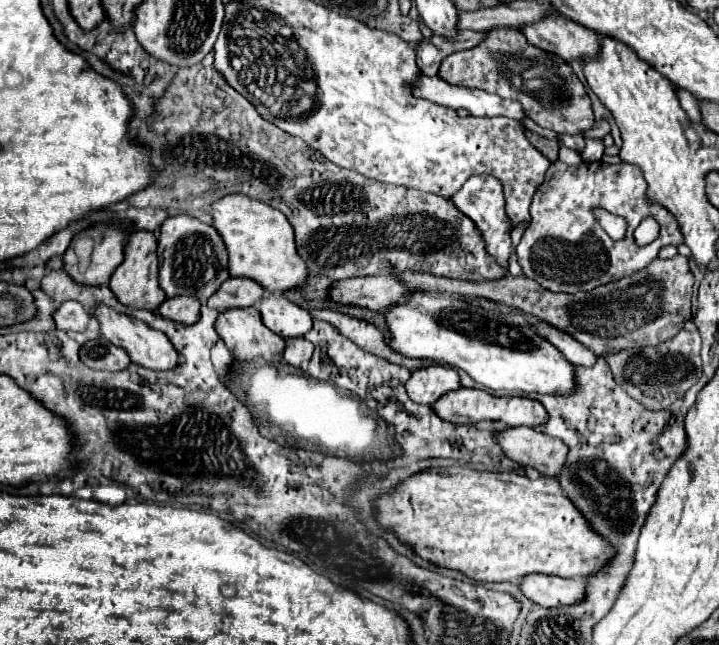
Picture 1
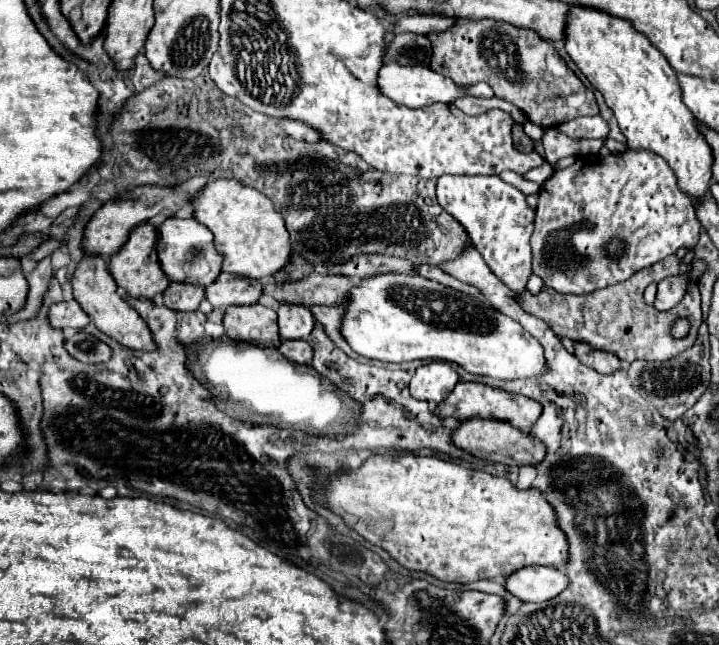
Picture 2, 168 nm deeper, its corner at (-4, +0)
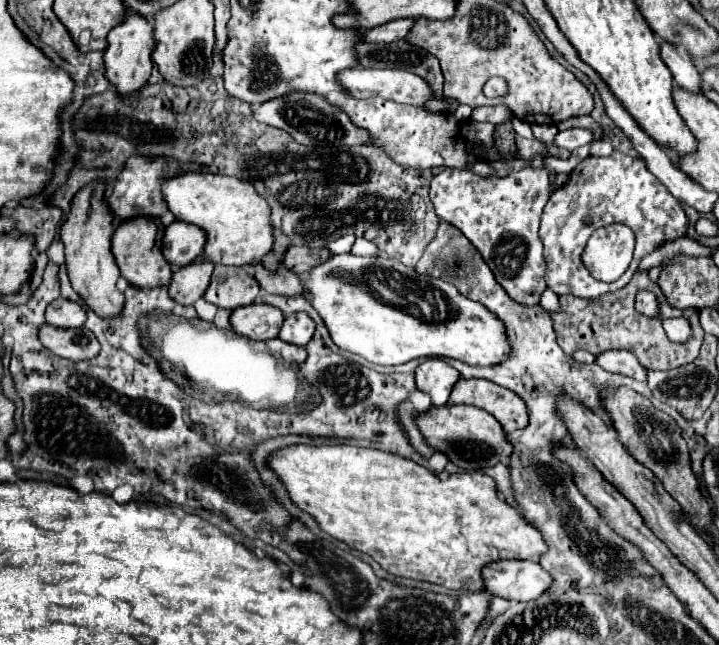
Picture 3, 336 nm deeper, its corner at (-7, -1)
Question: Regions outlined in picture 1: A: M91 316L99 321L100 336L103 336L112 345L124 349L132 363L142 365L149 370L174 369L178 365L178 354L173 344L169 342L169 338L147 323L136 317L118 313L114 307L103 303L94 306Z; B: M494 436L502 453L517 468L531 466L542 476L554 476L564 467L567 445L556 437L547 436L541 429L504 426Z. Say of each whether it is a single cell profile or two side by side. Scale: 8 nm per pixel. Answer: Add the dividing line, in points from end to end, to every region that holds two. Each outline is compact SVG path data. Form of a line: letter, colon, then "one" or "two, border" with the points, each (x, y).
A: one
B: one

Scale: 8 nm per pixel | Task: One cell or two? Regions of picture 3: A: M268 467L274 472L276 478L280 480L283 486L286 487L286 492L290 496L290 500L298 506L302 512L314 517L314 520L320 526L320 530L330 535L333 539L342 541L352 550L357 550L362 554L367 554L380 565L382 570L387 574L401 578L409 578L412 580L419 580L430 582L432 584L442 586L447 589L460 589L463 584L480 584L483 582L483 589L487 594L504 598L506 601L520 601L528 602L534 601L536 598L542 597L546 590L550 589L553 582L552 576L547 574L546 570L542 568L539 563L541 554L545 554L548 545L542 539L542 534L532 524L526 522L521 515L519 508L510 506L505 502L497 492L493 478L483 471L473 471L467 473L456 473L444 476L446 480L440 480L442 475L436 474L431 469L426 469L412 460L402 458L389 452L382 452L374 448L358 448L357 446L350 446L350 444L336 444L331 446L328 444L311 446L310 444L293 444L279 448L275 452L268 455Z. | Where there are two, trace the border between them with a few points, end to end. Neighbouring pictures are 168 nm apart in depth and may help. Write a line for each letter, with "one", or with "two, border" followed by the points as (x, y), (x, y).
A: two, border (538, 561), (515, 558), (500, 558), (490, 561), (481, 568), (480, 575), (483, 581)

